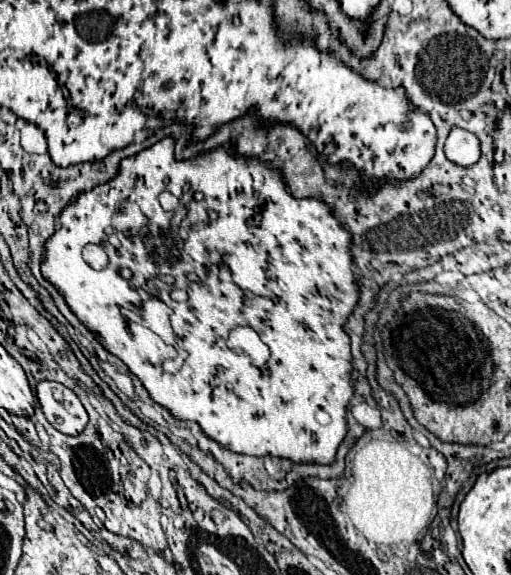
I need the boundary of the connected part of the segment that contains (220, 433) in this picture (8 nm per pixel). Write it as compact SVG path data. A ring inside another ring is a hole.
M164 138L164 140L156 142L152 148L142 150L140 154L122 160L122 162L120 162L120 172L118 172L118 176L116 176L114 180L110 180L110 182L106 182L106 184L102 184L102 186L98 186L98 188L86 192L86 194L80 194L76 200L72 200L72 202L66 206L66 210L60 214L58 222L60 222L60 224L58 224L56 232L54 232L54 234L48 238L48 242L46 242L46 262L42 264L42 274L64 294L66 304L72 308L72 312L74 312L92 332L98 332L98 334L100 334L102 344L104 344L112 354L116 354L116 356L130 368L132 374L136 374L136 376L142 380L142 384L146 386L146 390L150 392L150 396L152 396L154 402L158 402L160 406L168 408L168 410L170 410L176 418L180 418L180 420L196 420L196 422L202 426L202 430L204 430L210 438L214 438L216 442L228 446L228 448L234 450L234 452L252 454L252 456L266 456L266 454L272 454L272 456L290 458L290 460L294 460L294 462L318 462L318 464L330 464L330 462L334 462L336 448L340 446L340 442L342 442L344 436L346 436L346 404L348 404L348 400L354 396L354 390L352 390L352 384L350 384L350 370L352 370L352 364L350 364L350 338L346 336L346 332L342 330L342 326L344 326L348 314L352 312L352 308L354 308L354 304L356 304L356 300L358 300L358 292L356 292L356 276L354 276L354 272L352 272L350 234L348 234L348 230L346 230L344 226L340 226L340 224L336 222L336 218L332 216L332 212L330 212L328 206L324 206L322 202L312 200L312 198L308 198L308 200L294 200L294 198L288 194L286 186L284 186L282 174L280 174L278 170L274 170L268 162L258 162L258 160L250 160L250 162L248 162L248 160L240 160L240 158L232 156L232 154L228 152L228 148L220 148L220 150L208 152L208 154L204 154L204 156L198 156L196 160L182 160L182 162L176 162L176 160L174 160L174 140L172 140L172 138ZM162 192L170 192L170 194L174 194L174 196L178 198L176 212L162 212L162 206L160 206L160 202L158 202L158 196L160 196ZM124 200L136 202L136 204L140 206L140 210L150 218L150 224L148 224L146 228L142 228L138 236L126 236L126 234L122 234L122 232L116 232L116 234L118 234L118 240L120 240L120 248L114 248L114 246L106 240L104 228L110 224L110 216L118 210L118 204L124 202ZM180 226L184 226L184 228L188 230L188 242L184 242L182 238L178 238L178 228L180 228ZM86 244L100 244L100 246L106 250L110 262L108 262L108 266L106 266L104 270L94 270L94 268L90 268L90 266L86 264L86 260L82 258L82 248L84 248ZM246 246L250 246L250 250L258 250L258 258L266 258L266 254L270 254L270 282L274 282L274 286L278 286L278 298L274 298L274 302L270 302L270 300L266 300L266 298L260 298L260 296L250 296L250 298L246 298L246 300L242 302L242 306L246 306L246 310L258 310L258 314L250 314L250 316L248 316L248 314L242 314L244 318L250 318L252 322L232 322L236 310L230 310L230 296L224 296L224 282L218 278L220 264L218 264L218 262L212 262L212 256L218 254L220 258L230 258L230 254L234 254L234 250L246 250ZM122 266L126 266L126 268L132 270L130 282L126 282L126 280L122 280L122 278L118 276L118 270L120 270ZM176 288L188 292L188 300L186 300L186 302L174 302L174 300L170 298L170 292L176 290ZM148 290L160 294L162 300L174 310L174 314L170 316L170 322L172 322L174 332L176 332L176 336L178 336L178 346L188 352L188 360L186 360L184 366L178 370L178 374L168 374L168 372L162 368L164 358L174 358L174 352L176 352L176 350L170 348L170 346L166 346L166 344L164 344L156 334L152 334L148 328L136 328L134 322L130 322L130 320L126 320L124 316L120 316L122 310L138 310L138 308L142 306L144 294L146 294ZM234 326L250 326L252 330L258 332L258 336L264 340L264 344L270 346L270 352L272 352L272 354L270 354L270 360L268 360L268 364L266 364L264 368L252 366L252 360L250 360L242 350L238 352L238 350L232 350L232 348L226 346L228 332L230 332Z

